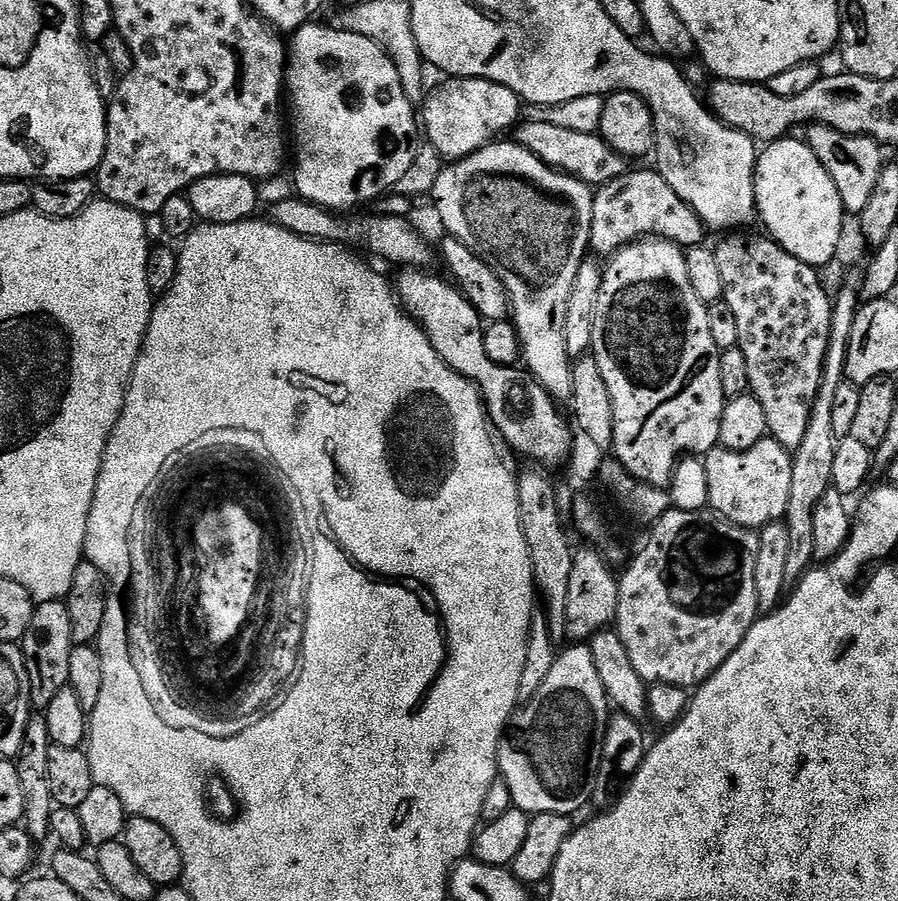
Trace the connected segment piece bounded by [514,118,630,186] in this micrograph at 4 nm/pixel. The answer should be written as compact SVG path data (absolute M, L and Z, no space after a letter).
M531 118L516 124L514 128L515 143L521 144L530 154L534 154L550 167L564 172L568 176L576 176L589 186L609 184L619 176L630 171L629 157L618 154L605 140L594 132L565 130L562 126L550 126L550 122L542 122Z

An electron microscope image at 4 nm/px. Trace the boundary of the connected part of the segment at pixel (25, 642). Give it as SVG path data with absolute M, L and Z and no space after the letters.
M61 600L36 604L26 634L20 641L29 685L29 701L38 710L48 708L50 700L60 689L67 687L70 674L70 654L74 645L70 634L70 614L67 603Z

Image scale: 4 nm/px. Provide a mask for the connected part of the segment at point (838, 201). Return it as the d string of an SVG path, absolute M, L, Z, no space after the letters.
M803 139L774 140L756 158L756 211L759 223L764 223L763 231L782 246L794 258L806 262L811 268L820 269L826 262L837 259L840 235L844 232L846 213L842 198L838 198L838 186L826 174L826 166L818 162L818 154Z

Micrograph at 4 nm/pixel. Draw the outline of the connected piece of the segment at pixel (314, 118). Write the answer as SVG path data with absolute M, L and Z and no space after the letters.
M309 22L299 28L297 32L291 33L290 51L288 62L284 70L284 86L286 89L286 104L292 107L292 120L290 116L290 136L296 139L296 178L294 177L295 195L301 196L303 200L314 202L318 206L328 209L329 212L337 214L348 214L353 210L360 210L363 204L372 204L381 199L399 180L408 176L408 171L416 164L416 139L422 136L422 128L418 123L418 112L414 102L406 98L406 90L402 90L402 78L394 66L394 62L370 38L366 38L357 32L349 32L347 27L327 28L320 22Z

